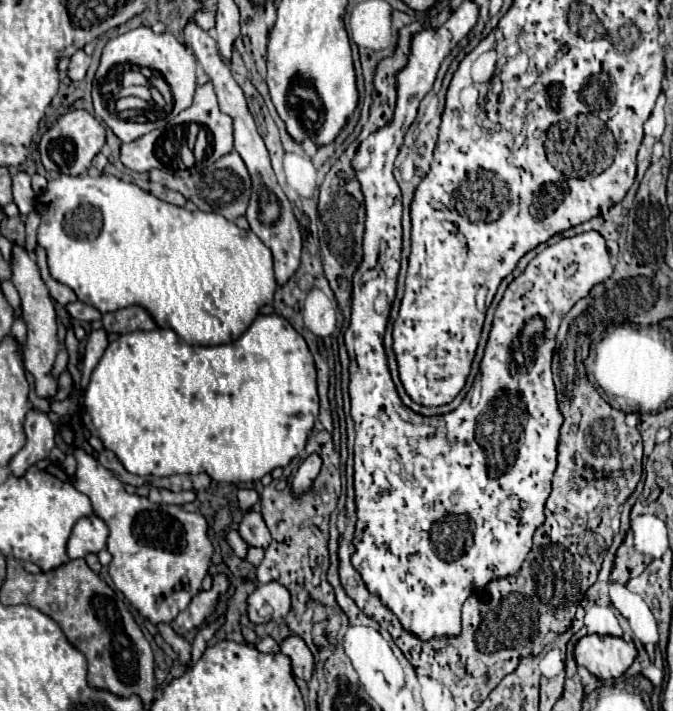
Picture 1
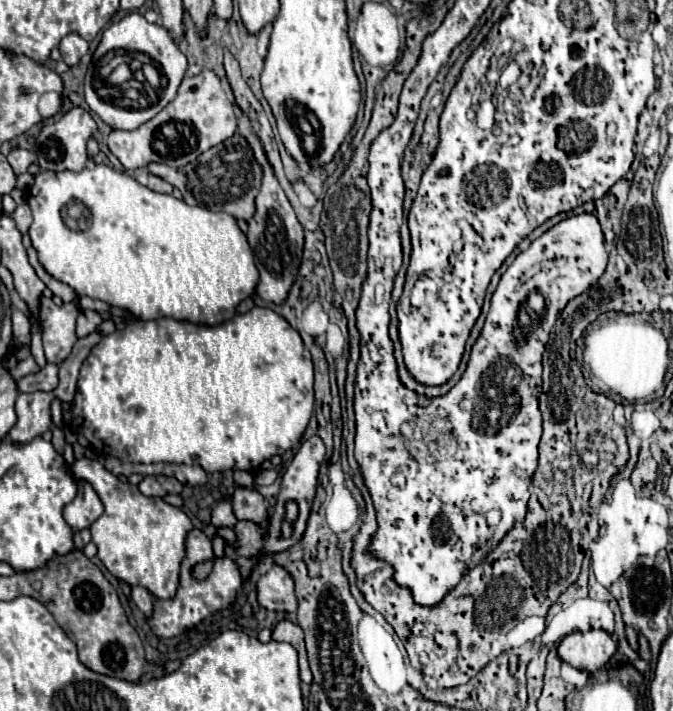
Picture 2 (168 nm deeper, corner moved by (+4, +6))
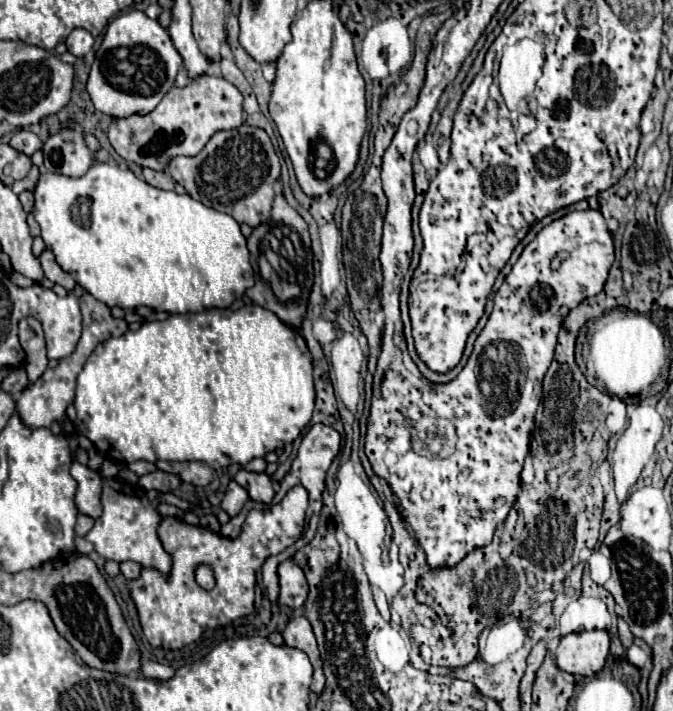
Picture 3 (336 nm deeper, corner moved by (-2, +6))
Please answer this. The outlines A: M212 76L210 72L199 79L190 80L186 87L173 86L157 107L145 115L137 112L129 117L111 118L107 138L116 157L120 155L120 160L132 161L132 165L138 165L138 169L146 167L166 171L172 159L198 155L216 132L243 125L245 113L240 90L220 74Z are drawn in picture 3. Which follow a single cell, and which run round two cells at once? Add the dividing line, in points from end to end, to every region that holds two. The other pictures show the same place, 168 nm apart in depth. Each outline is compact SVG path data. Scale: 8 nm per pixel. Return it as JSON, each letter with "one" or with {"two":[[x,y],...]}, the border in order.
{"A":"one"}

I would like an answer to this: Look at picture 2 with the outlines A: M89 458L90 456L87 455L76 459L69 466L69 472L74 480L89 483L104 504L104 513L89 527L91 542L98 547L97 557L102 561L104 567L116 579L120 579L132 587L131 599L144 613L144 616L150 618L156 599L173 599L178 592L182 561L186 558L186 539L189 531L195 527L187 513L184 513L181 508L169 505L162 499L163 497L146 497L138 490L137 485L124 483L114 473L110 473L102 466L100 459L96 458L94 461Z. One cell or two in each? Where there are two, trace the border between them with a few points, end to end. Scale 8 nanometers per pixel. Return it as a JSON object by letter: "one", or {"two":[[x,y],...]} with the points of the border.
{"A":{"two":[[132,587],[134,585],[142,586],[155,599]]}}

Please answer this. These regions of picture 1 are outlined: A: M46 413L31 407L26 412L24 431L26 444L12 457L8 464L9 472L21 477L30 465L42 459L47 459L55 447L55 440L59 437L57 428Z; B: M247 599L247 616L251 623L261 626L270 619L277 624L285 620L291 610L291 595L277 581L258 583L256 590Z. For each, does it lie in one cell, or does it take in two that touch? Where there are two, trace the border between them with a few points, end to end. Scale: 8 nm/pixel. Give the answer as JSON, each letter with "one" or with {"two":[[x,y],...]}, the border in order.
{"A":"one","B":"one"}

